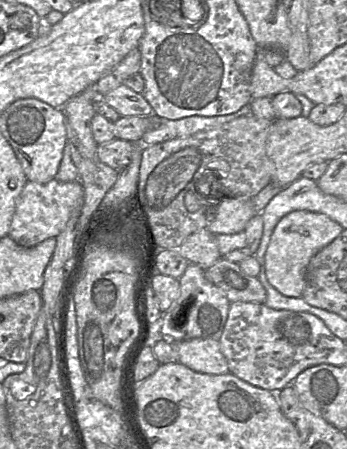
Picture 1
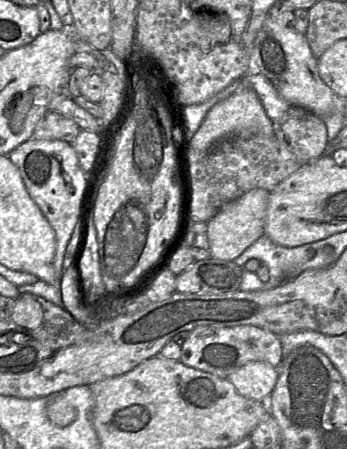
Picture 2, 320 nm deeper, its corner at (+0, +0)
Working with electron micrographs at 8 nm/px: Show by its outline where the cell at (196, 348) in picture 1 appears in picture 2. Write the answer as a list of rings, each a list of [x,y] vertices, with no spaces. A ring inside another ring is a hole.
[[[251,361],[231,373],[227,380],[247,398],[267,401],[279,378],[278,368],[262,361]]]

